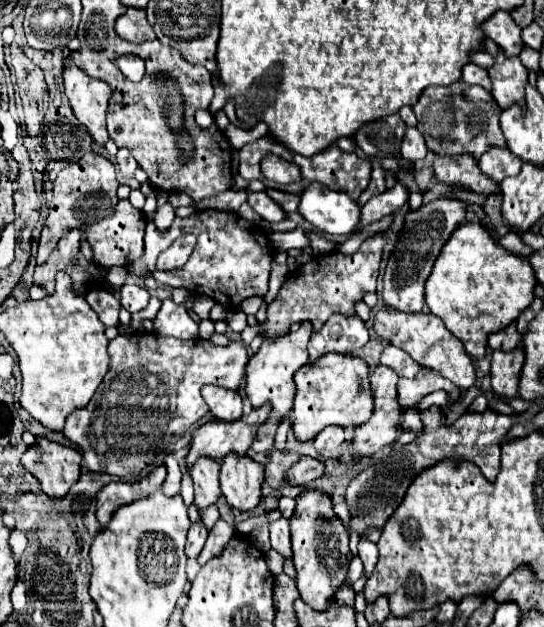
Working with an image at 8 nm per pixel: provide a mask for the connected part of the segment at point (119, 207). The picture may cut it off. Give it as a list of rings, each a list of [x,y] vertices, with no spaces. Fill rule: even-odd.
[[[87,153],[83,159],[63,169],[53,183],[53,203],[47,213],[43,233],[39,239],[38,265],[49,257],[51,245],[71,227],[79,227],[87,231],[87,241],[95,253],[95,261],[113,267],[113,265],[129,265],[144,253],[145,213],[135,209],[129,199],[119,199],[117,195],[117,169],[115,165],[97,153]]]

